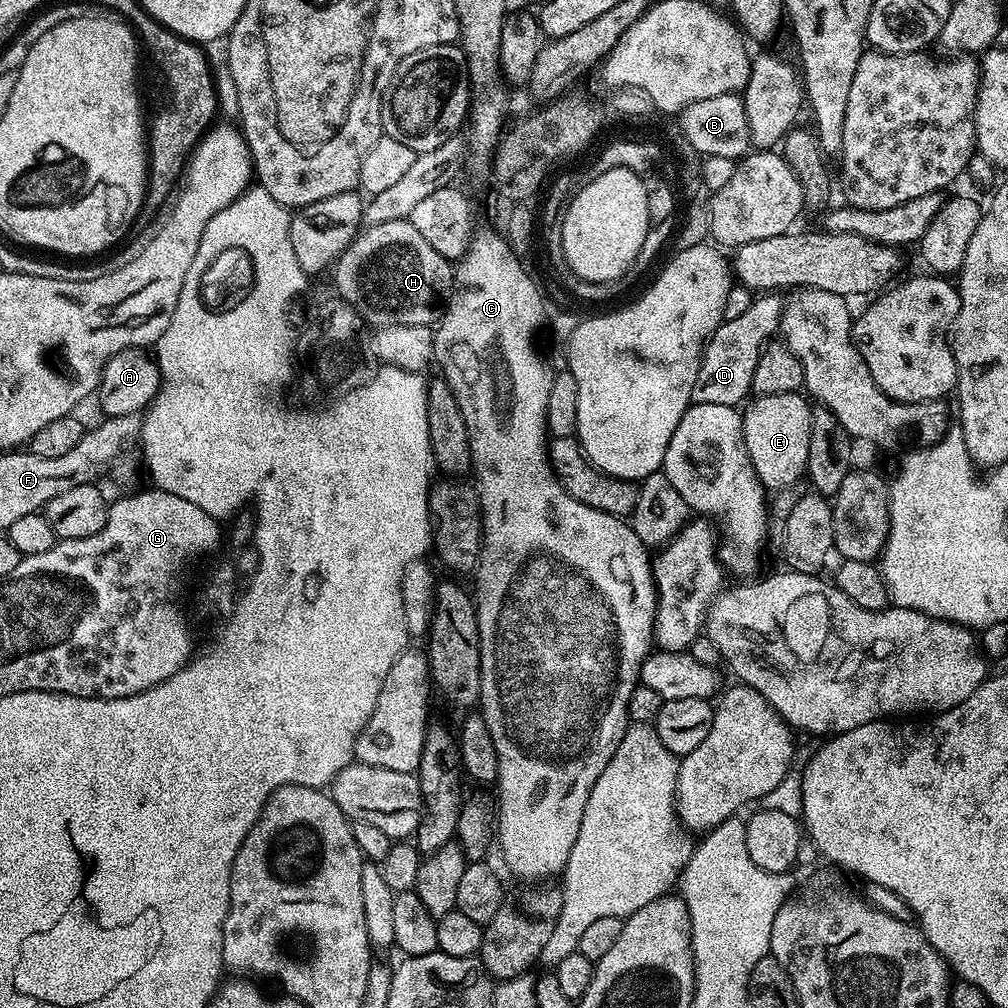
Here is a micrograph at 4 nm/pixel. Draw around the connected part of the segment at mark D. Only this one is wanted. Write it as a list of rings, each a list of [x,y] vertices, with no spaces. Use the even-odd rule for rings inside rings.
[[[776,294],[757,295],[751,306],[739,318],[724,320],[716,327],[716,331],[708,337],[708,343],[704,346],[698,378],[694,378],[692,404],[740,406],[749,399],[754,366],[758,366],[758,360],[769,343],[767,340],[772,335],[777,335],[780,327],[784,300],[778,297]]]

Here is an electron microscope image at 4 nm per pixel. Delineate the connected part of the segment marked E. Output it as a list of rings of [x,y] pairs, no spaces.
[[[800,392],[756,396],[743,409],[746,450],[765,489],[789,488],[791,484],[801,483],[802,477],[807,473],[812,409],[813,405]]]

